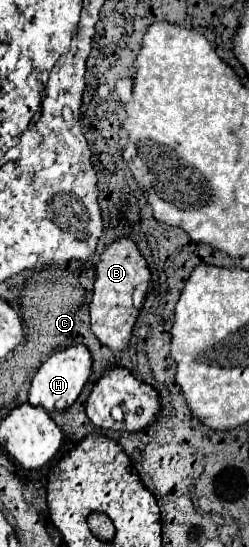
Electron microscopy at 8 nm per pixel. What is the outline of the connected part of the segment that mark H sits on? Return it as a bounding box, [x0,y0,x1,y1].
[28,344,92,412]

